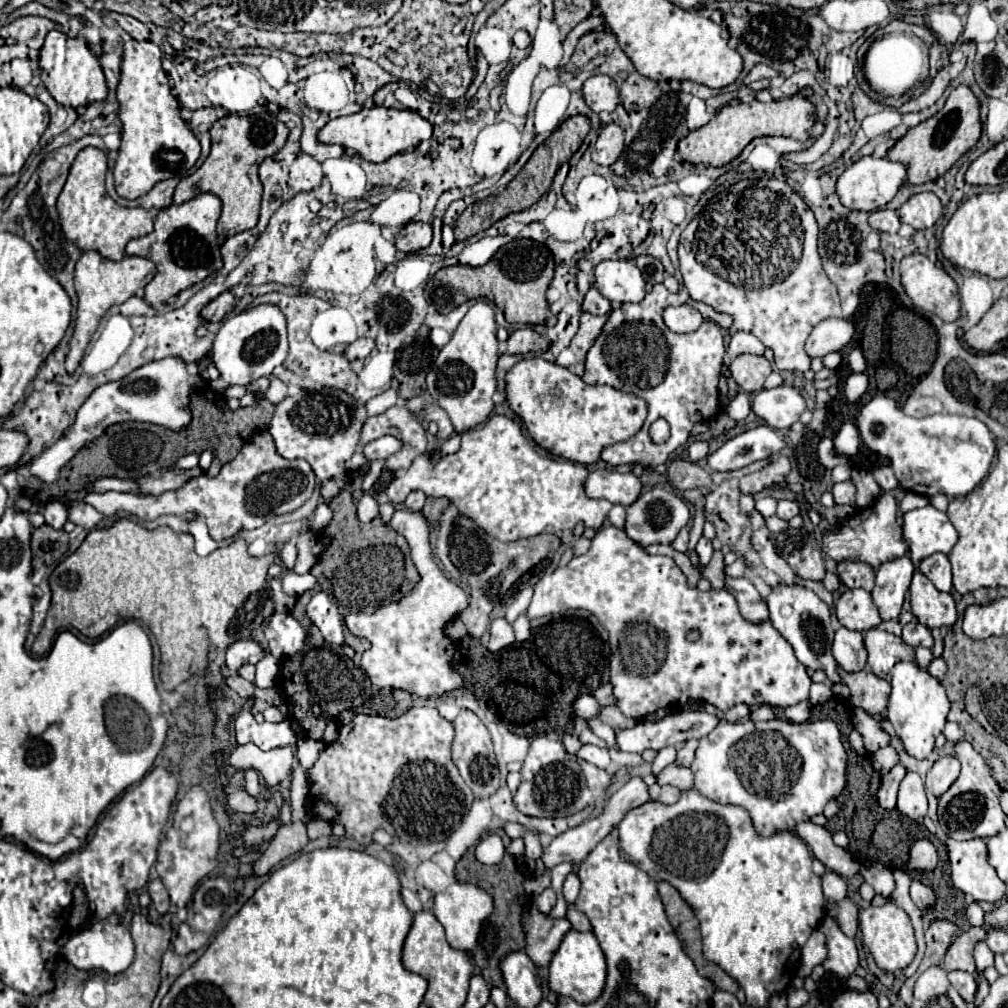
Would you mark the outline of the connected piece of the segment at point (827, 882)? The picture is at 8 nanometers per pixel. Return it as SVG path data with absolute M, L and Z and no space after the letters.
M826 871L822 875L822 889L824 889L826 901L830 901L830 903L846 899L846 883L844 883L844 879L838 873Z

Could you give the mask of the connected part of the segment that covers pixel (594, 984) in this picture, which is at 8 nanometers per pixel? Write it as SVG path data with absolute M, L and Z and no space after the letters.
M570 929L558 951L554 953L550 961L550 975L548 975L548 985L556 995L570 997L578 1003L590 1003L596 1001L602 993L606 981L606 963L604 963L604 953L592 933L582 933L576 929Z

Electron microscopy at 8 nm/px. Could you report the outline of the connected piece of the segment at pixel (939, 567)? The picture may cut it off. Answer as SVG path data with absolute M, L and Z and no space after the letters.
M934 553L926 557L918 567L938 591L950 591L952 589L952 573L950 573L950 561L944 553Z

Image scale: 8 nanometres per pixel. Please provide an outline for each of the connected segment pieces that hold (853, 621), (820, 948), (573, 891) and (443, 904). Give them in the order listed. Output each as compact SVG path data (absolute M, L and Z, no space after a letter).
M864 589L846 591L836 603L836 617L844 627L856 631L868 631L882 623L872 595Z
M816 929L810 939L806 941L806 945L802 947L802 965L800 965L800 977L806 979L812 969L816 965L822 965L822 961L826 959L828 951L826 951L826 945L824 945L824 935Z
M572 871L572 873L566 877L566 881L564 881L564 889L562 889L564 899L566 899L568 903L574 903L576 897L578 897L578 891L580 891L580 879L578 879L578 875Z
M452 883L444 893L436 893L434 895L434 915L436 919L444 925L446 929L446 939L448 943L454 947L454 949L464 949L464 951L470 951L474 949L476 941L478 941L478 933L480 933L480 927L482 927L482 921L490 917L492 913L492 897L482 891L480 887L476 885L470 885L470 883Z

